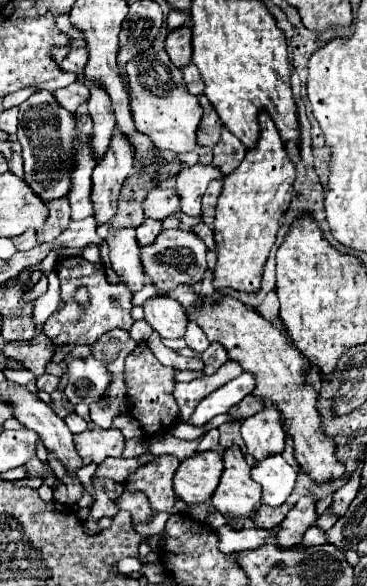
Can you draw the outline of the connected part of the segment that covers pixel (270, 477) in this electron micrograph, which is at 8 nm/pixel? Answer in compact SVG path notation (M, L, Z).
M269 454L251 468L251 478L261 484L263 504L267 506L281 506L289 498L295 486L295 476L297 472L283 460L281 454Z

